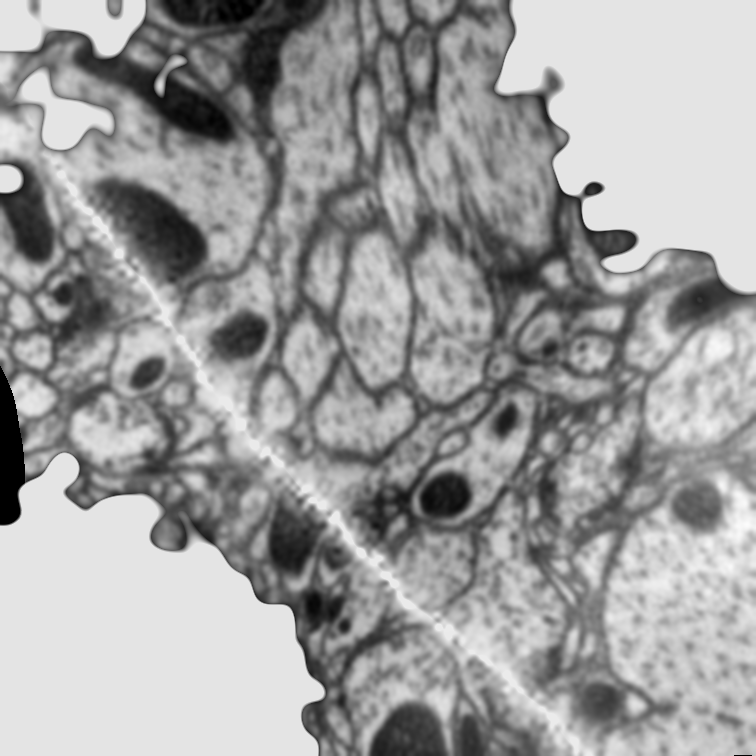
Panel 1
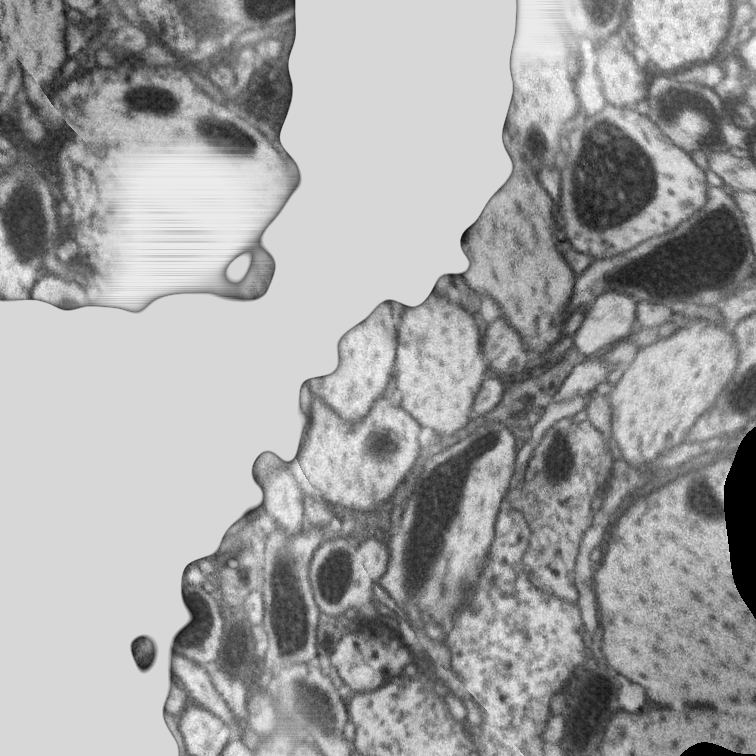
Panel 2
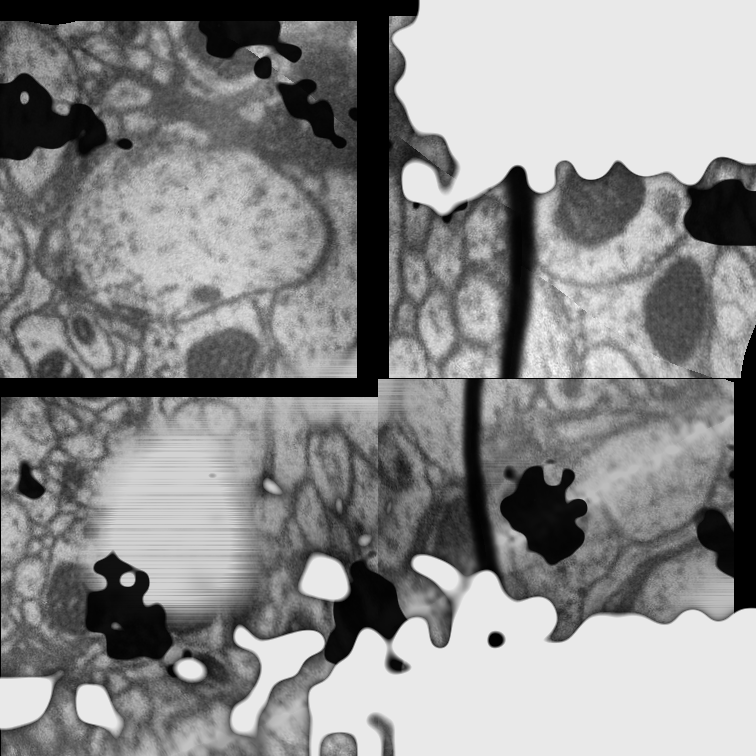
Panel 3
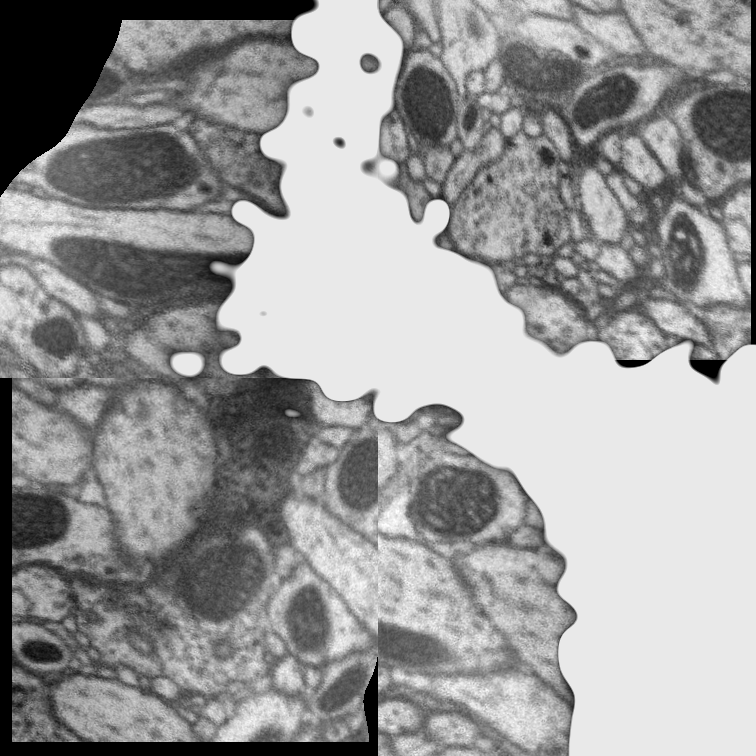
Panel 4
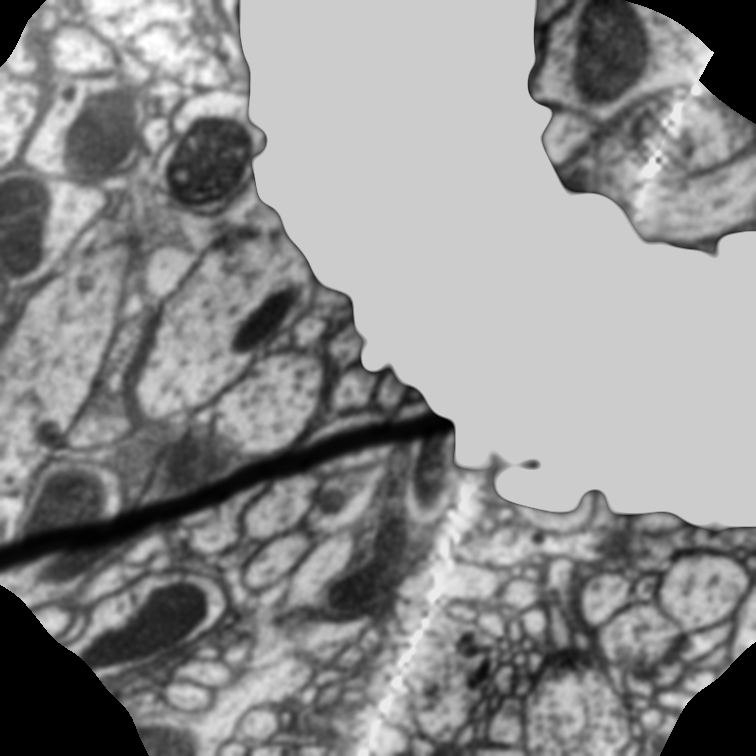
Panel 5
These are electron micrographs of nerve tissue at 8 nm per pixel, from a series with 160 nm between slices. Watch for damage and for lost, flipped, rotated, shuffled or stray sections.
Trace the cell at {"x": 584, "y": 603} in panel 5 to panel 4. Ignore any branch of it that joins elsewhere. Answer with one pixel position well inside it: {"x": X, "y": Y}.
{"x": 672, "y": 317}

